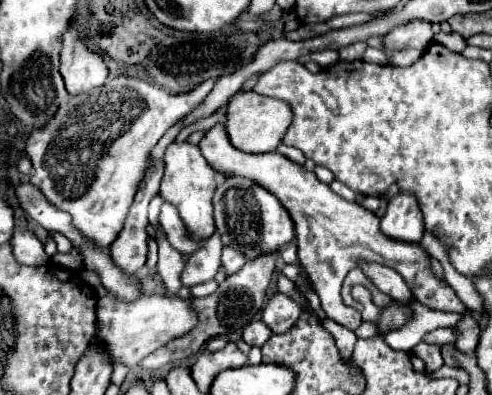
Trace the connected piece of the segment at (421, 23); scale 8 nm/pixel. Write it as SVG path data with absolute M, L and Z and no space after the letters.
M413 20L413 24L399 24L385 36L387 50L411 48L411 46L429 46L433 40L433 24L425 24L425 20Z

